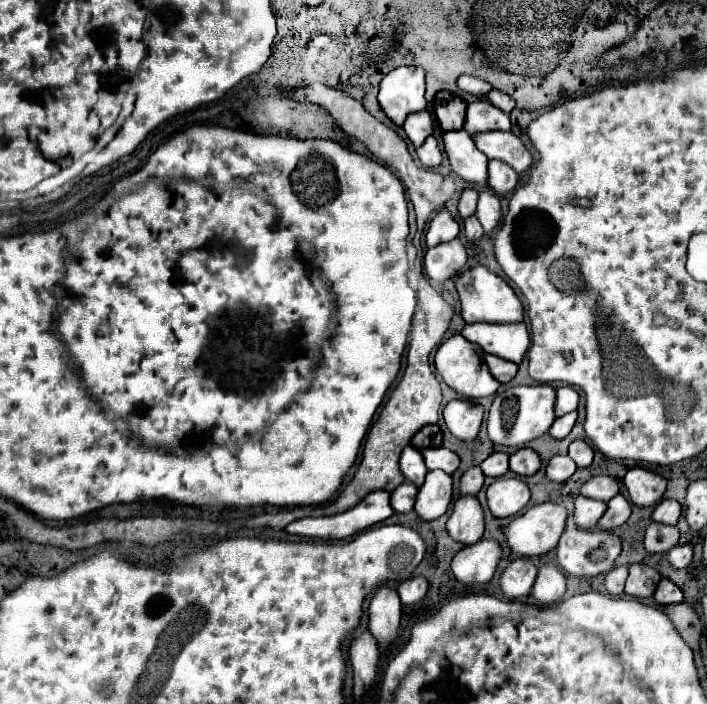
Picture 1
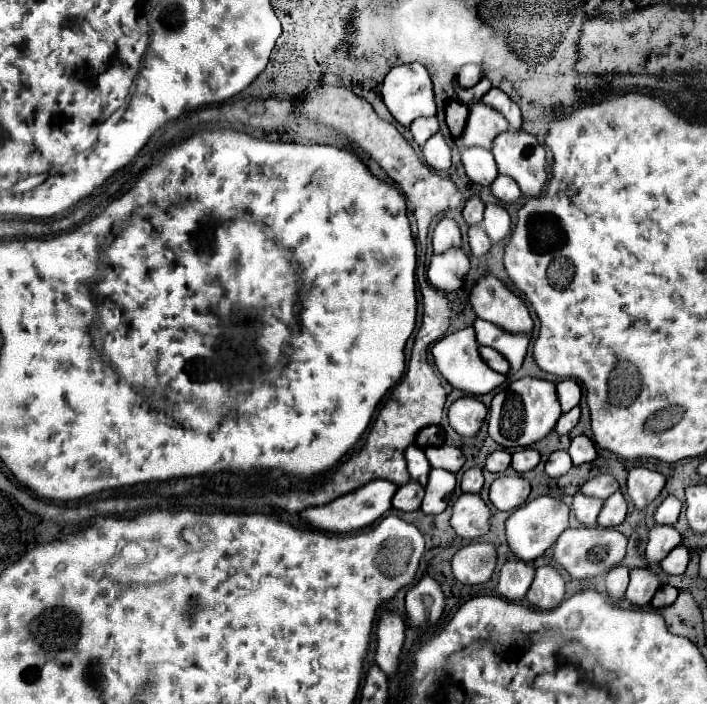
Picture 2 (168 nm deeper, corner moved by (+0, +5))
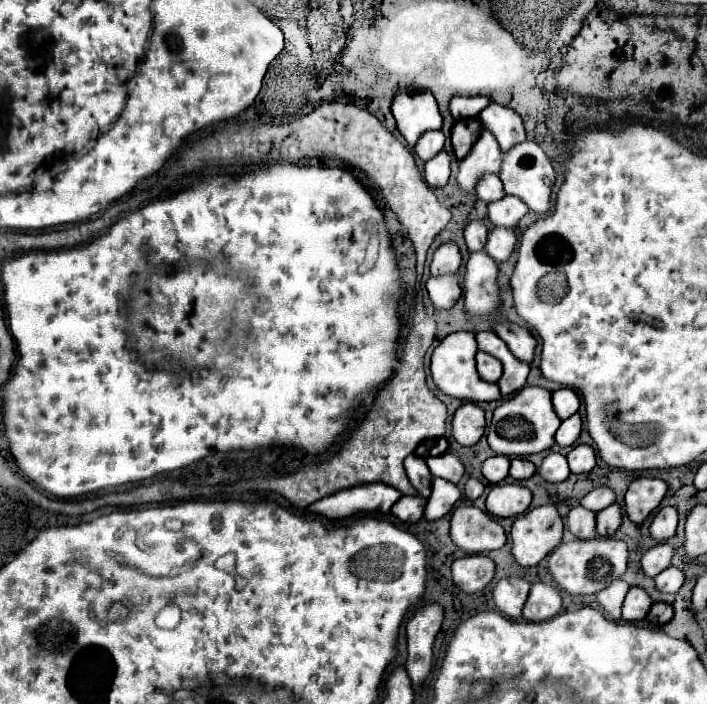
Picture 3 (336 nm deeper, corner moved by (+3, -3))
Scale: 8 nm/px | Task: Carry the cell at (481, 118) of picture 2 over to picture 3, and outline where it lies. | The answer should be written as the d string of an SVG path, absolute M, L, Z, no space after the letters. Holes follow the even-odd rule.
M486 129L480 133L478 141L474 143L470 155L460 161L460 171L458 171L458 187L464 193L474 193L478 181L488 175L488 173L498 173L502 167L502 157L504 153L498 147L498 141L494 135L490 135Z

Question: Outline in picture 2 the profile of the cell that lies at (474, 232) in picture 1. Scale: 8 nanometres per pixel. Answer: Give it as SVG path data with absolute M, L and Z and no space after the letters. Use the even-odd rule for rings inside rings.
M471 225L469 227L469 247L471 247L471 253L475 257L481 257L481 255L485 255L489 251L491 241L489 241L489 237L483 231L481 225Z

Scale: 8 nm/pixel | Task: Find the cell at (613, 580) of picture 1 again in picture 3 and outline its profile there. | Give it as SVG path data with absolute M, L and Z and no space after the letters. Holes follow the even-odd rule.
M622 579L614 581L610 587L606 587L604 591L598 593L598 603L602 605L602 609L612 617L612 619L620 619L620 609L622 609L622 601L628 593L630 585L624 583Z

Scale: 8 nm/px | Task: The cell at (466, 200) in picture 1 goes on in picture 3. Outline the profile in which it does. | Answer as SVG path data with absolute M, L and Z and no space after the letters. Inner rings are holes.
M472 221L464 231L464 239L466 239L466 245L468 245L470 253L474 253L478 249L484 249L486 239L488 239L486 225L482 221Z

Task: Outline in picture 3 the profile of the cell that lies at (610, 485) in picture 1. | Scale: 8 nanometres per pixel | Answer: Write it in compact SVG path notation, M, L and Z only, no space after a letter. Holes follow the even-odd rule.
M598 487L598 489L590 491L580 503L582 503L586 509L598 513L598 511L602 511L602 509L606 509L608 505L614 503L614 491L608 489L608 487Z

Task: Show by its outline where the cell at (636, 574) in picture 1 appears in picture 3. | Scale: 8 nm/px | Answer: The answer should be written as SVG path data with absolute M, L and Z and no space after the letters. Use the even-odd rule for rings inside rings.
M632 587L624 599L624 607L622 607L622 619L626 621L642 621L648 611L652 607L652 599L650 595L640 589L640 587Z

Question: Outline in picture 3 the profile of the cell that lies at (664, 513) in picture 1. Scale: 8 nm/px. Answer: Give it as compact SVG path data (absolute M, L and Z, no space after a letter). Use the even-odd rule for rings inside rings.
M662 507L658 511L658 515L654 517L652 525L650 525L650 535L658 543L662 543L662 541L676 535L676 527L678 527L678 511L676 511L676 507Z

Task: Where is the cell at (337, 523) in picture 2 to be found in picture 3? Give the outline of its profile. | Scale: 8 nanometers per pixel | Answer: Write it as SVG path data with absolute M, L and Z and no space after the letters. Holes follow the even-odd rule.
M366 483L332 493L330 497L324 497L322 501L310 505L308 511L324 515L328 519L344 519L356 513L390 513L392 505L400 497L402 495L386 483Z

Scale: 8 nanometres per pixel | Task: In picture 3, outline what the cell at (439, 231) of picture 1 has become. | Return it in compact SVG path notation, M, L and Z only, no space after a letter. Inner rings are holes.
M444 243L436 249L434 259L430 263L430 271L434 277L440 273L456 273L460 269L460 263L462 263L462 257L460 257L458 245L456 243Z

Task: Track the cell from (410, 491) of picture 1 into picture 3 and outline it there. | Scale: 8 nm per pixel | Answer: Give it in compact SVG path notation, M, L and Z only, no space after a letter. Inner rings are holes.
M416 495L416 497L400 497L398 505L392 507L392 513L406 523L416 523L424 517L424 507L426 507L426 499Z

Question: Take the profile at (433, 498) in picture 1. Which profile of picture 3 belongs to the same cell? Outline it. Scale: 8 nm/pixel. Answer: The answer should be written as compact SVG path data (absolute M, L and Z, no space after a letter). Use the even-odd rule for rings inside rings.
M434 479L432 481L432 495L428 499L424 519L436 521L436 519L444 517L446 513L452 511L454 503L460 499L460 495L462 493L454 483L450 483L446 479Z

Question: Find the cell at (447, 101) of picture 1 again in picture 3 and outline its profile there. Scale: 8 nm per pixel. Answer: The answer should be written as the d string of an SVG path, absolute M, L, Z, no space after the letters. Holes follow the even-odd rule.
M464 119L464 121L458 121L454 125L454 129L452 129L452 145L454 145L454 153L456 153L458 161L462 161L468 155L468 151L476 143L480 131L482 131L480 119Z

